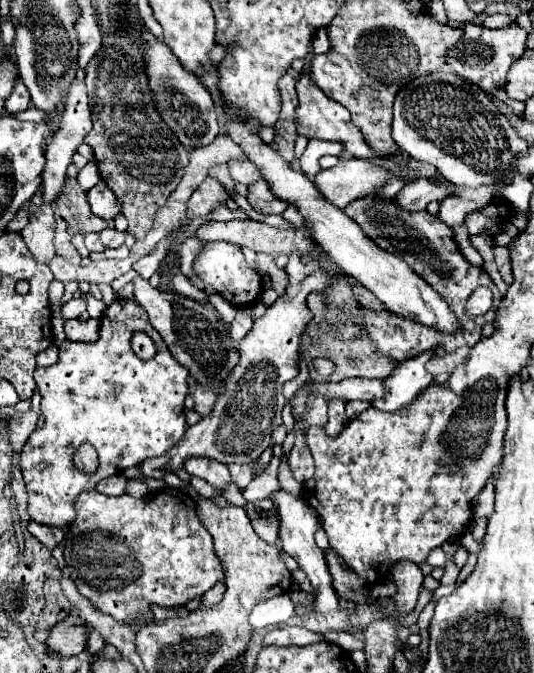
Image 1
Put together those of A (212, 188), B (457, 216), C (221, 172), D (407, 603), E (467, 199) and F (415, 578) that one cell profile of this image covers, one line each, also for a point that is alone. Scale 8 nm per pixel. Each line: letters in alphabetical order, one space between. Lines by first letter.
A
B E
C
D F

